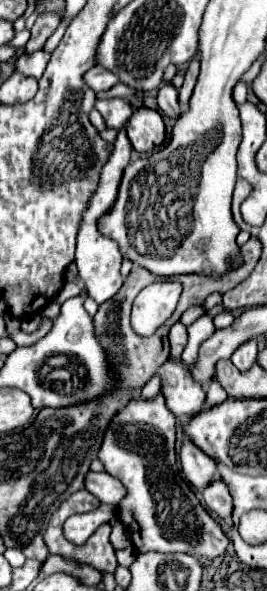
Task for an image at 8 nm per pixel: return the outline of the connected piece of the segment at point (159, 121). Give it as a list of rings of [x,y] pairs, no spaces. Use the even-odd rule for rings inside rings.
[[[138,109],[126,123],[128,139],[138,153],[148,153],[160,147],[166,139],[166,125],[158,111]]]

